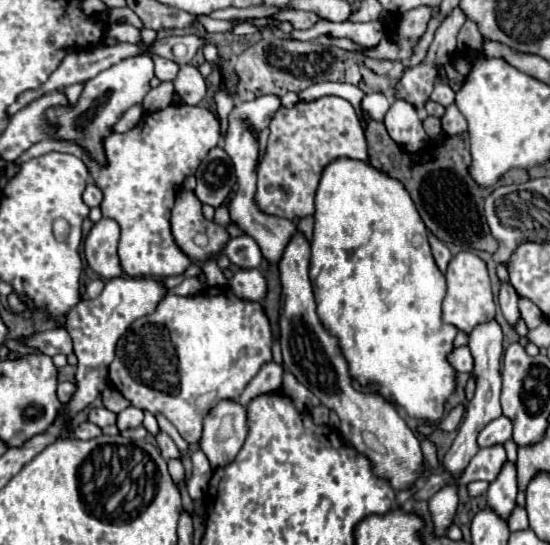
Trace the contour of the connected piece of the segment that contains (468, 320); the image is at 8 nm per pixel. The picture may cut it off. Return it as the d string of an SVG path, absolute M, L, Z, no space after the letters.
M459 252L447 266L447 296L443 300L443 320L453 324L457 330L471 334L475 326L485 324L495 318L495 302L491 294L489 274L485 262L473 252Z

